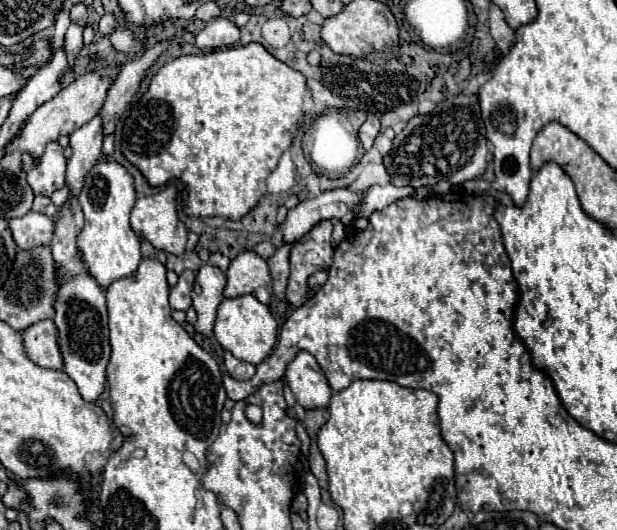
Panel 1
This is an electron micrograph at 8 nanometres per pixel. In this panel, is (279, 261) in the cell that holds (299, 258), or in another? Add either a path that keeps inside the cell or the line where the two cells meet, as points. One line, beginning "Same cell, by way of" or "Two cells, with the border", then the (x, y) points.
Two cells, with the border (286, 304), (287, 298), (285, 297), (285, 295), (288, 280), (290, 277), (289, 257), (292, 248), (295, 246), (295, 242)

